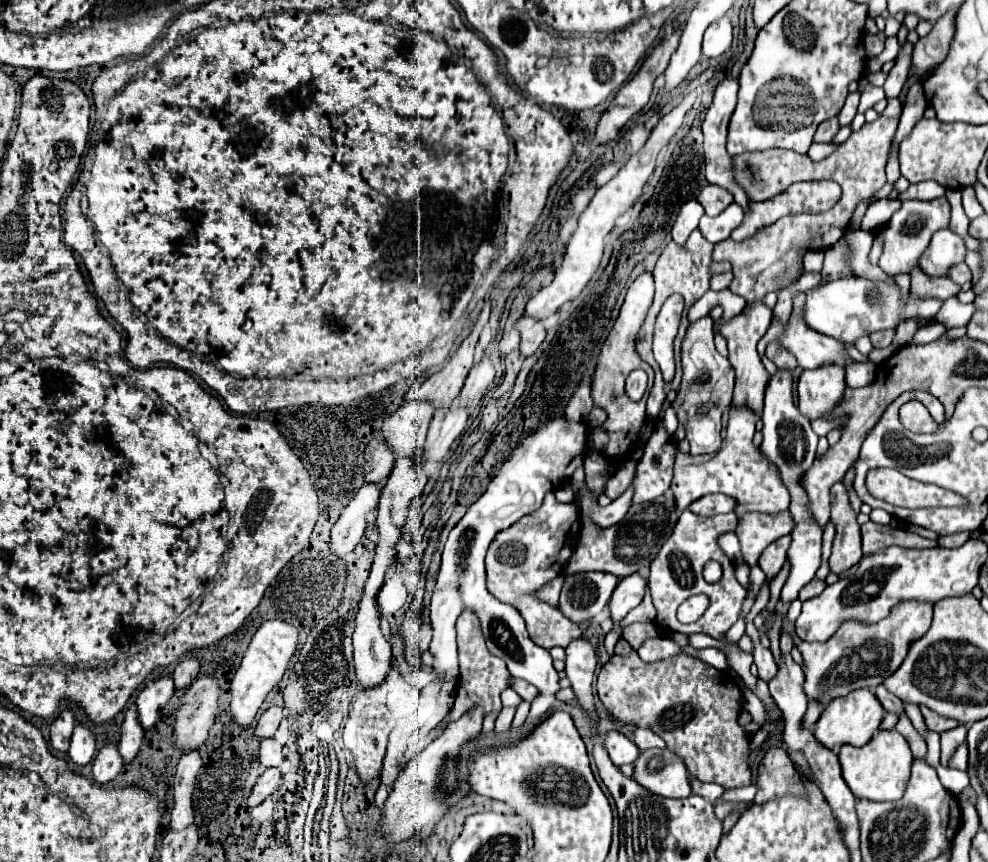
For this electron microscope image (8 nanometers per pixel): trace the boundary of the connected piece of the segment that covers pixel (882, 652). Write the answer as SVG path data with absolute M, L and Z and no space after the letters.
M898 603L890 615L878 623L844 623L826 643L798 643L806 665L804 691L808 699L828 705L834 697L844 697L854 689L876 689L906 659L910 645L918 641L932 623L932 603Z

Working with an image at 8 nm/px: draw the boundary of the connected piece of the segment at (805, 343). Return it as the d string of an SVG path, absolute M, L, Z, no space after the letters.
M798 293L794 297L794 311L792 311L792 317L790 317L787 324L782 324L779 321L773 320L768 331L760 339L758 343L758 355L762 357L764 355L764 347L768 345L768 341L782 341L786 345L786 349L794 353L794 357L798 359L798 365L802 369L818 369L818 367L824 367L824 365L840 365L840 367L846 367L850 363L850 355L846 351L846 345L832 339L832 337L826 337L822 333L816 333L814 329L808 329L804 323L802 323L802 305L804 305L804 293Z

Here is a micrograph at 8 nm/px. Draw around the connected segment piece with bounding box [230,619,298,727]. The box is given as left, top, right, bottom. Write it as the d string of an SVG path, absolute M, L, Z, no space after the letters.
M280 619L264 621L260 625L260 629L252 637L250 647L244 653L244 659L232 679L232 705L230 705L230 709L232 709L232 717L236 719L238 725L250 727L254 723L256 711L264 703L266 695L278 685L282 675L286 673L286 667L296 651L296 645L298 645L298 629L294 625L280 621Z

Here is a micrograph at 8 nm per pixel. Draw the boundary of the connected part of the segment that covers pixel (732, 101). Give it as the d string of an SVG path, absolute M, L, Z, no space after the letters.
M724 79L720 81L720 85L716 87L714 93L714 101L710 105L710 109L706 111L704 123L702 123L702 131L704 131L704 159L706 159L706 179L710 183L716 183L720 187L726 187L728 191L732 191L734 201L744 209L744 213L748 213L748 199L742 191L742 187L736 187L734 179L732 179L732 167L730 167L730 155L726 153L726 131L728 131L728 121L730 115L736 107L736 93L738 93L738 81L734 79Z

